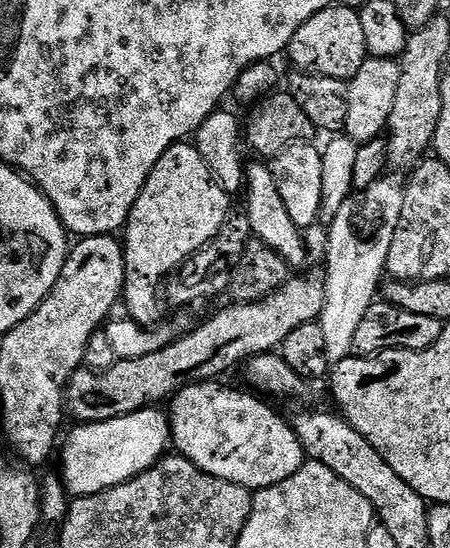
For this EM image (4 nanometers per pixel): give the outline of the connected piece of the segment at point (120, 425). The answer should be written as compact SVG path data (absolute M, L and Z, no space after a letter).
M150 408L106 422L87 422L72 427L59 450L60 477L73 496L98 494L147 472L171 446L169 415L164 409Z

